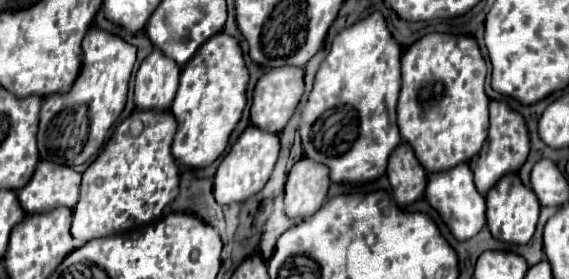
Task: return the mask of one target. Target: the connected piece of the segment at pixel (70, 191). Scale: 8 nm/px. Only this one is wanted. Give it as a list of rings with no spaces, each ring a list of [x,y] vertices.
[[[40,161],[32,179],[18,191],[20,205],[26,213],[44,213],[60,205],[74,207],[78,201],[80,173],[66,165]]]

